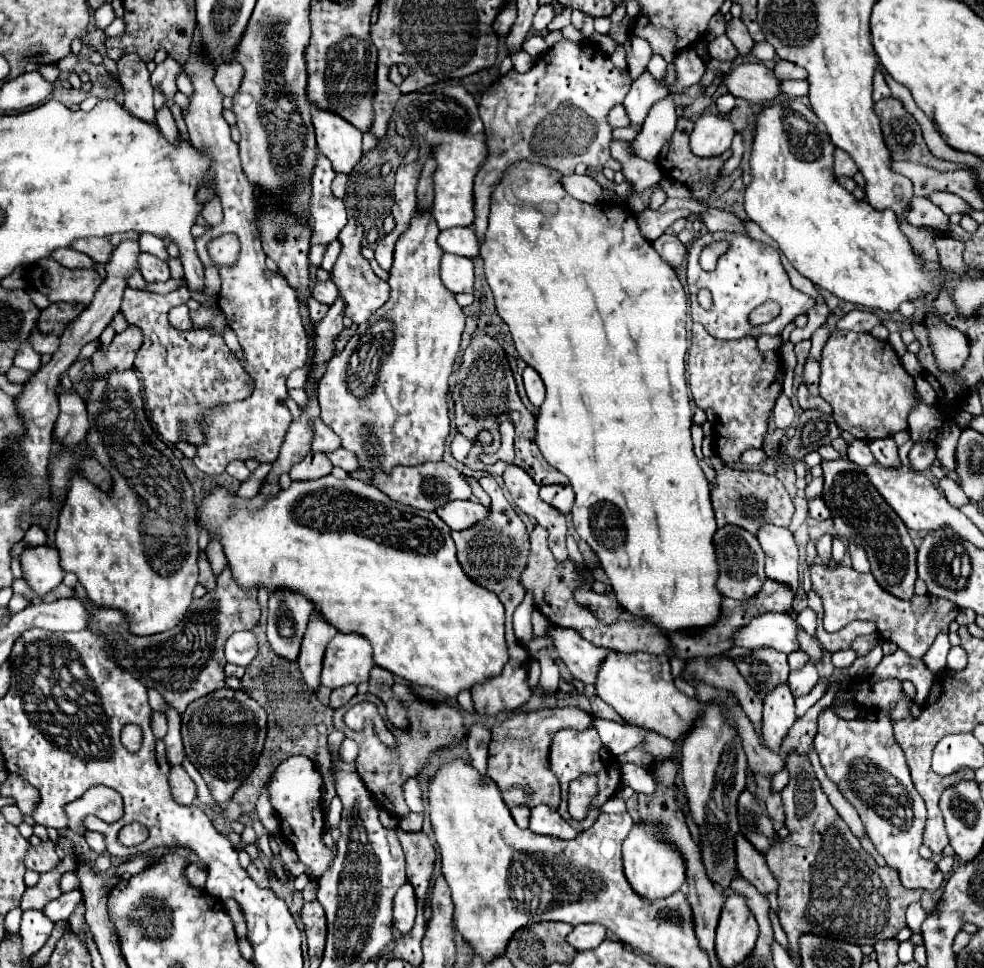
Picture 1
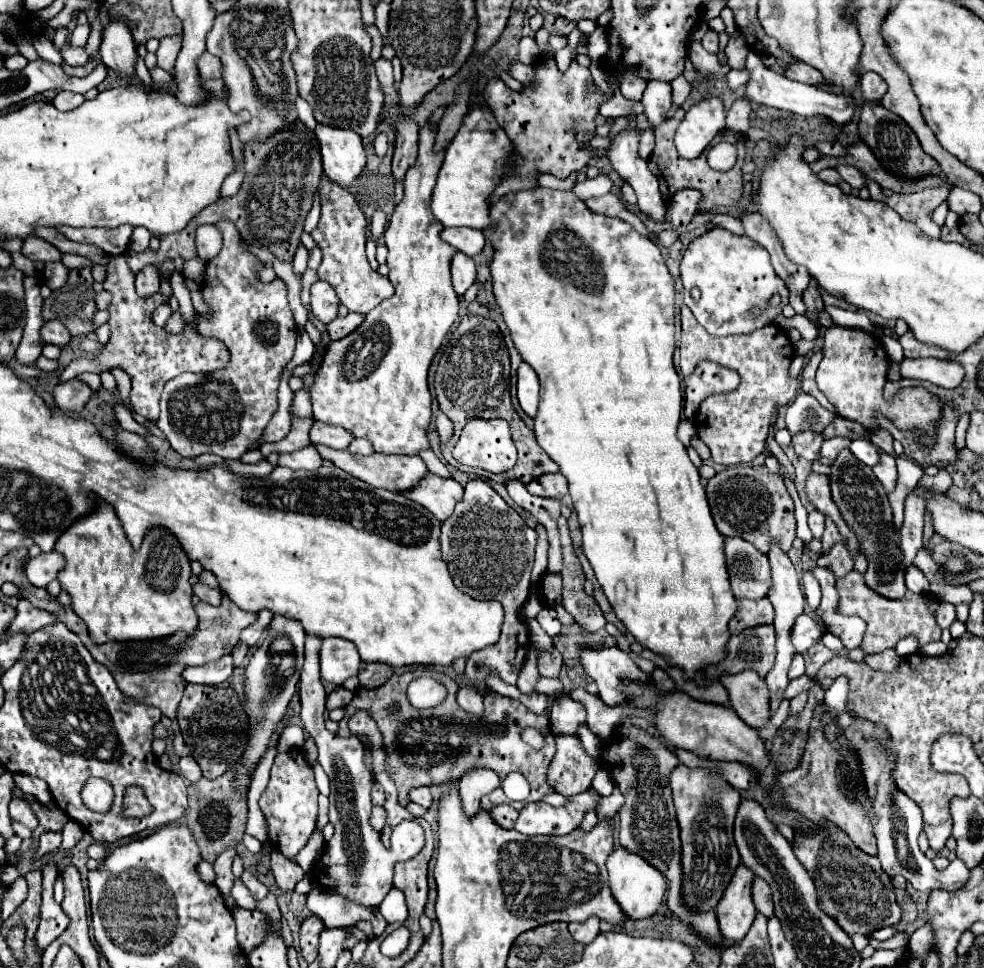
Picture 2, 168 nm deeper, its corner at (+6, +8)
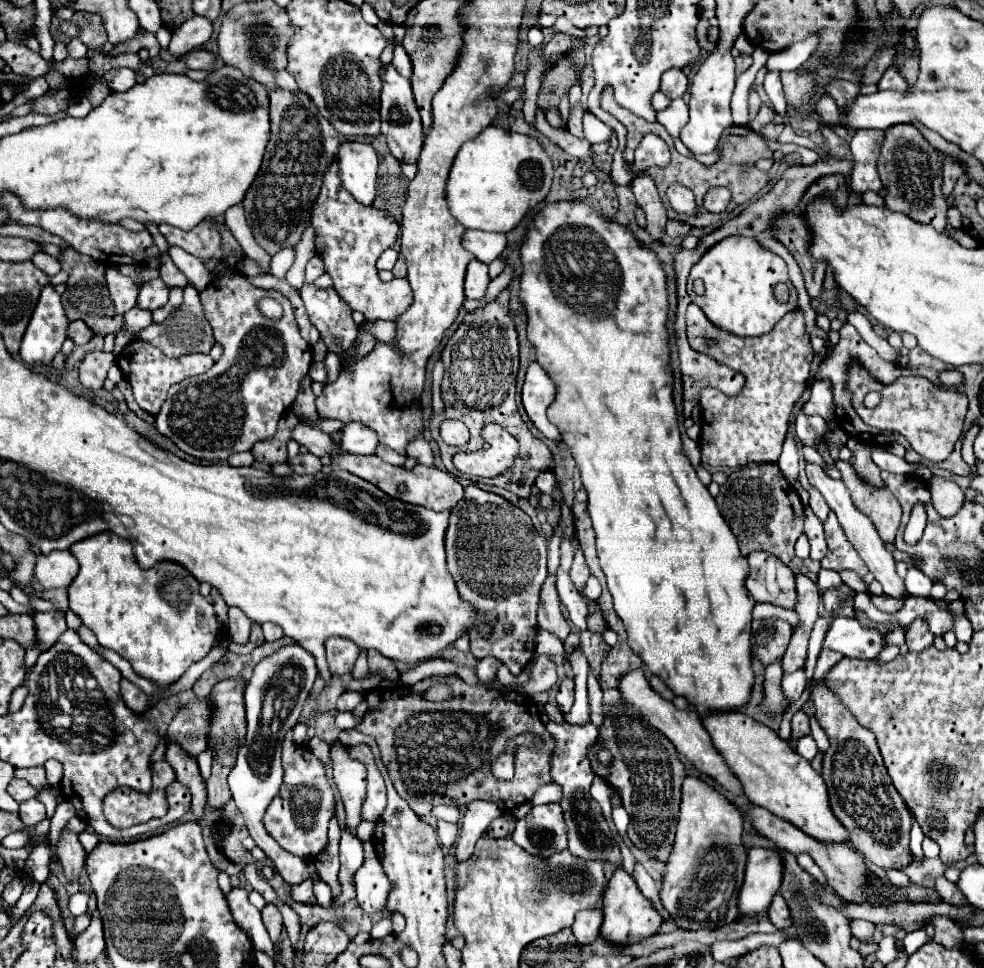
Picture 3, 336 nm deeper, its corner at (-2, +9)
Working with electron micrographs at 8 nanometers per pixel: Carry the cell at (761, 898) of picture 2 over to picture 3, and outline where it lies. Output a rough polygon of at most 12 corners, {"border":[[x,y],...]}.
{"border":[[782,895],[770,903],[768,917],[776,929],[786,929],[790,911]]}

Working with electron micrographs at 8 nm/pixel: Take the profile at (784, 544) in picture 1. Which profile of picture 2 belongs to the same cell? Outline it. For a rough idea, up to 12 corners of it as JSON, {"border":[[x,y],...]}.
{"border":[[772,544],[770,602],[776,610],[776,664],[766,682],[772,712],[796,656],[790,634],[806,596],[790,558]]}

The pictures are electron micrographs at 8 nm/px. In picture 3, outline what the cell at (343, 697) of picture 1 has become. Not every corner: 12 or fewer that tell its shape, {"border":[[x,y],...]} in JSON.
{"border":[[346,691],[338,697],[338,711],[352,711],[364,699]]}

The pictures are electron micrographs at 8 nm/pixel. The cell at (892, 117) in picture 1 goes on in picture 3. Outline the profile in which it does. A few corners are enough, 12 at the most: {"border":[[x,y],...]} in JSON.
{"border":[[914,125],[884,129],[890,211],[946,227],[944,157]]}

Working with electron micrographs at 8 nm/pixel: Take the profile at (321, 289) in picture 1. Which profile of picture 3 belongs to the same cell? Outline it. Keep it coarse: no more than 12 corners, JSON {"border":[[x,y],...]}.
{"border":[[302,285],[310,321],[342,357],[358,337],[352,309],[332,287]]}

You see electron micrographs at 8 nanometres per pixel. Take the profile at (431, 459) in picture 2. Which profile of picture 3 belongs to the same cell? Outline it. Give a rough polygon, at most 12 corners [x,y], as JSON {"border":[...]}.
{"border":[[418,437],[408,445],[408,455],[424,465],[434,465],[428,441]]}

